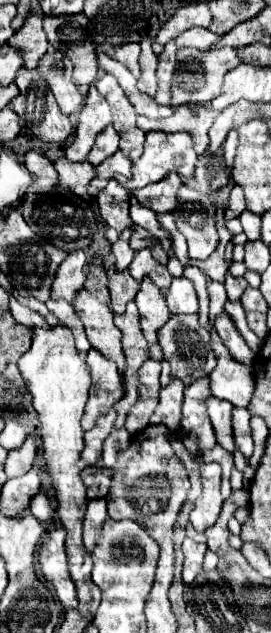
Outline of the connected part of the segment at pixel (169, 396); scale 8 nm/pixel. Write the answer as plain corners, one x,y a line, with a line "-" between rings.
172,378
172,382
160,390
160,402
154,414
150,416
150,424
164,424
168,426
168,430
178,430
182,392
184,392
184,384
178,378

